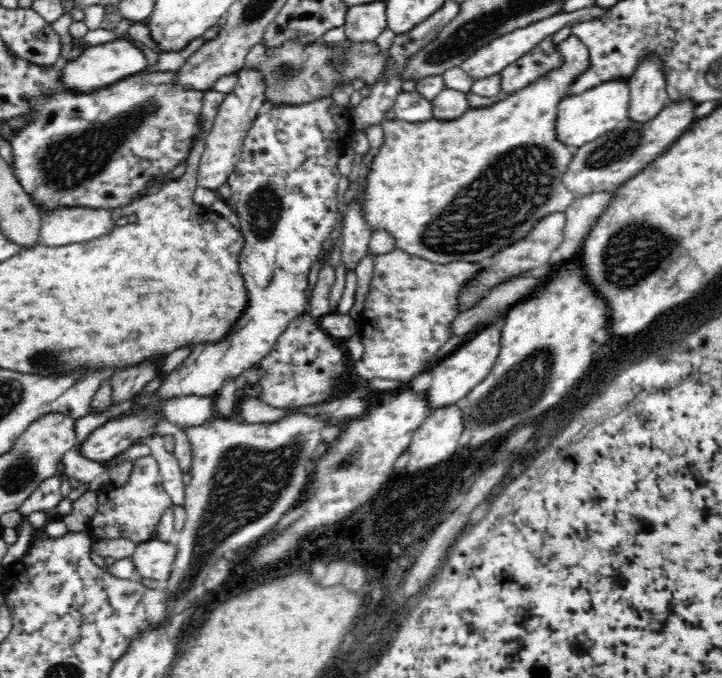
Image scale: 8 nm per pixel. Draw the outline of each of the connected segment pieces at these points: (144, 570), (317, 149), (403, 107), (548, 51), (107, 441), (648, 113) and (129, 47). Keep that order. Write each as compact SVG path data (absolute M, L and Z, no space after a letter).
M154 538L138 544L133 552L133 562L139 578L167 580L176 558L176 543L164 543Z
M320 97L306 104L264 104L252 122L244 138L240 162L228 177L232 197L226 202L238 214L240 232L244 235L239 265L244 285L248 291L248 306L240 316L240 324L234 324L224 340L214 344L196 344L188 358L171 373L164 376L163 383L155 390L159 400L196 395L218 395L222 384L240 376L254 364L272 352L284 328L305 313L309 306L306 297L308 274L314 261L318 260L323 244L329 238L338 219L338 184L343 180L337 162L342 149L348 144L351 133L350 109L336 104L332 97Z
M414 90L402 91L398 94L392 109L398 119L419 123L433 118L432 107L433 104L430 100Z
M552 35L548 36L525 56L498 72L501 75L500 91L513 95L558 68L561 62L558 44L552 42Z
M156 404L156 406L141 407L139 414L132 413L131 415L122 415L122 418L118 418L118 420L111 419L97 430L94 430L88 436L88 439L82 442L82 446L80 446L82 457L88 458L96 464L114 459L117 455L134 446L134 442L138 442L140 438L148 438L148 436L157 434L154 427L158 424L158 420L162 415L162 407Z
M656 54L640 59L634 74L626 81L630 87L628 118L636 123L648 122L671 102L666 92L662 59Z
M120 38L105 44L91 47L76 60L63 63L62 67L62 83L66 89L72 89L76 93L88 94L107 86L112 86L115 82L140 73L146 66L147 50L145 50L137 42L128 38Z

